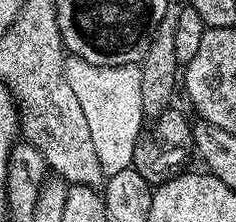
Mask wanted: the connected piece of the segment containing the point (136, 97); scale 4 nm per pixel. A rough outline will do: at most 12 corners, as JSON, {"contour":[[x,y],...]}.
{"contour":[[76,56],[66,78],[107,174],[144,132],[141,64]]}

